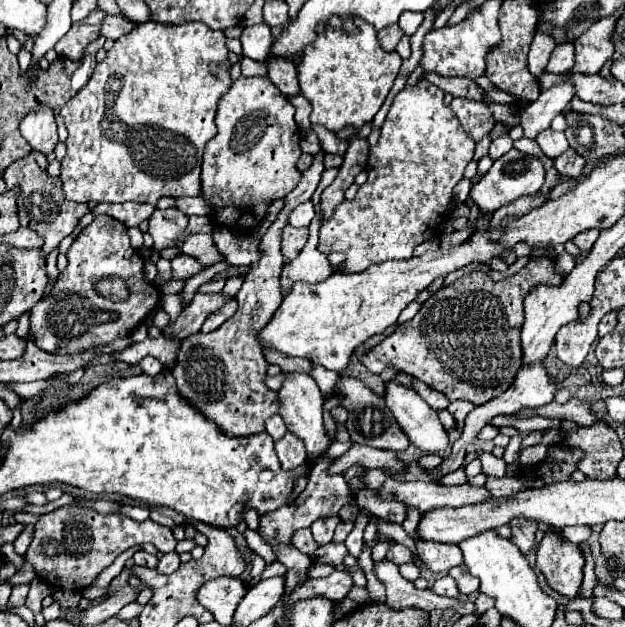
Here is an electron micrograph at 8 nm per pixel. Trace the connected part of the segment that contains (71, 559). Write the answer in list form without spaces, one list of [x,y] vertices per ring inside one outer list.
[[[63,506],[41,516],[41,520],[35,524],[33,540],[27,548],[25,558],[35,568],[37,576],[49,582],[53,588],[83,590],[121,552],[141,542],[151,542],[161,552],[173,552],[177,546],[171,528],[157,524],[153,520],[135,522],[119,514],[103,516],[83,506]]]

